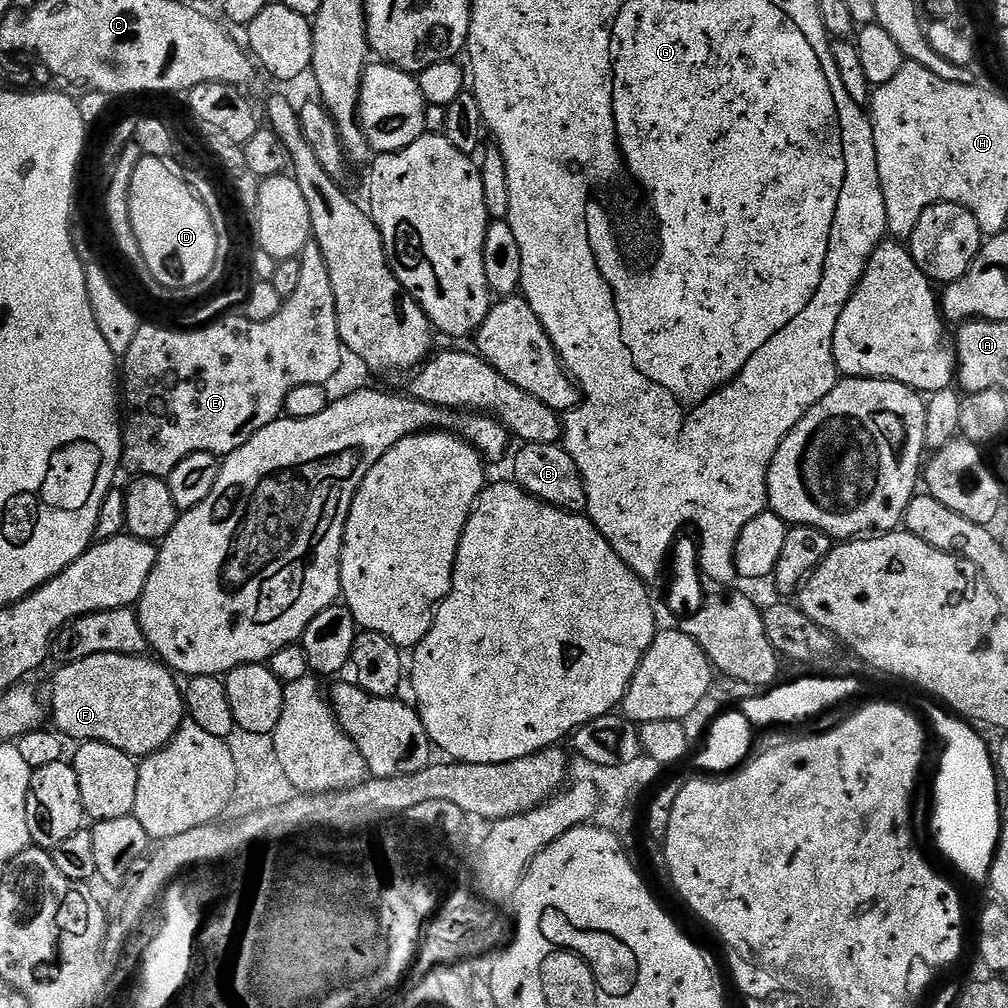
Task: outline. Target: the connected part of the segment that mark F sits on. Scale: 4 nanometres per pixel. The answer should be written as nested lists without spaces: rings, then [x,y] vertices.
[[[94,654],[78,662],[59,665],[52,680],[52,708],[50,704],[50,716],[56,719],[55,727],[69,741],[106,742],[137,758],[148,757],[166,747],[186,719],[184,693],[181,685],[176,685],[177,677],[163,663],[144,659],[148,658],[143,655]]]

